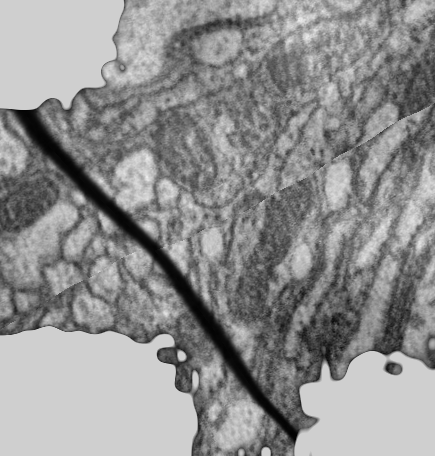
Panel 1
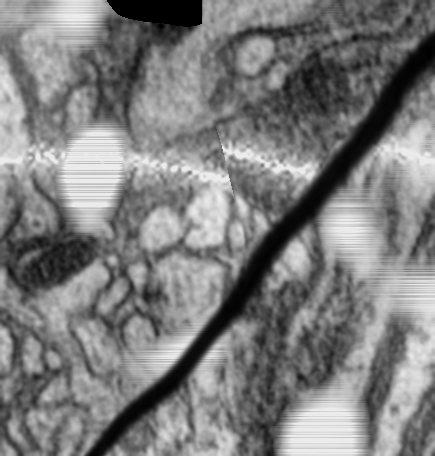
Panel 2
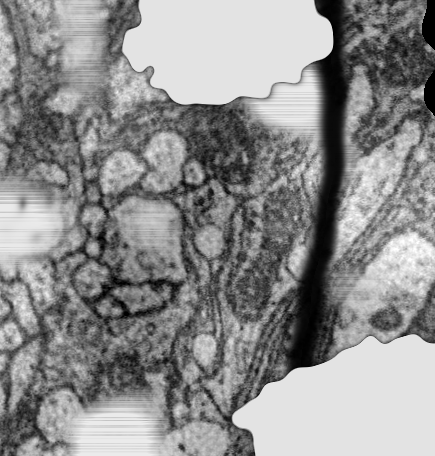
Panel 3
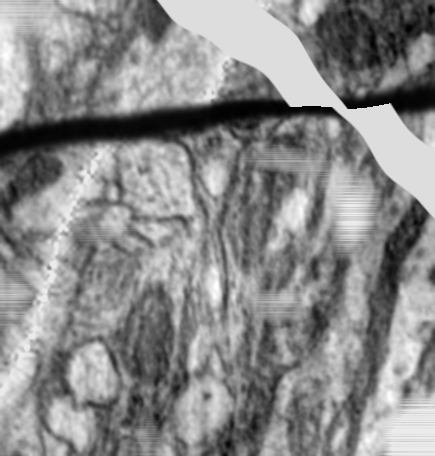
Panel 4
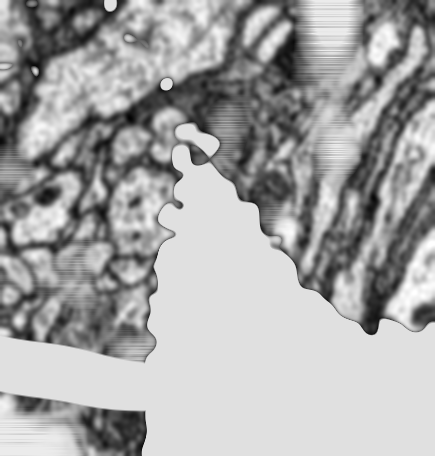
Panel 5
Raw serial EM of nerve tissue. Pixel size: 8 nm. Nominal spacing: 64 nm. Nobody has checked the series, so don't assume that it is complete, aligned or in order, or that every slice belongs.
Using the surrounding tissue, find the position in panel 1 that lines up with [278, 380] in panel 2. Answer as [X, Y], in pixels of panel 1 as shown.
[278, 372]

